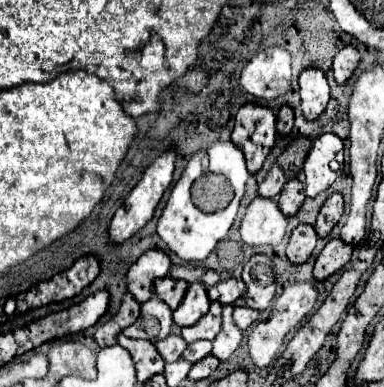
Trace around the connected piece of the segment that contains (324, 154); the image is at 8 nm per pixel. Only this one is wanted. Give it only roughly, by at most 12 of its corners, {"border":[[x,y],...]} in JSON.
{"border":[[319,136],[305,160],[315,198],[343,174],[343,140]]}

